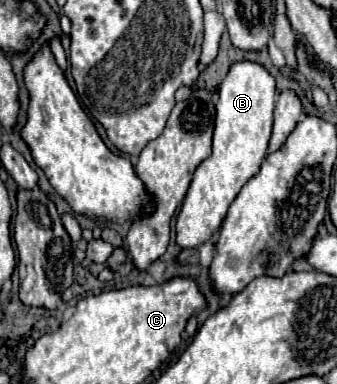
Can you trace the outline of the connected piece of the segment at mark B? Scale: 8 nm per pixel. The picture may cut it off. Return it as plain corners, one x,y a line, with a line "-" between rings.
236,61
230,65
218,89
212,155
198,165
184,205
178,213
176,241
182,249
198,247
208,241
222,225
228,207
238,191
260,171
260,165
268,155
274,103
276,81
260,63

